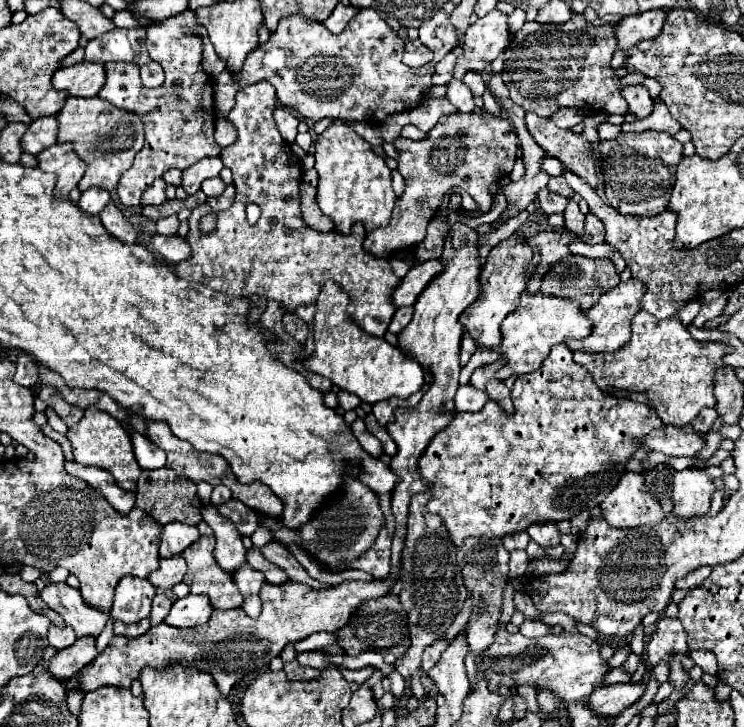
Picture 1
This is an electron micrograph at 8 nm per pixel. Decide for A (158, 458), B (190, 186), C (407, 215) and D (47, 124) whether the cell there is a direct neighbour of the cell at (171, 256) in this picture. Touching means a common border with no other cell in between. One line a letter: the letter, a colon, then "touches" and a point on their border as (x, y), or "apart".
A: apart
B: apart
C: apart
D: apart

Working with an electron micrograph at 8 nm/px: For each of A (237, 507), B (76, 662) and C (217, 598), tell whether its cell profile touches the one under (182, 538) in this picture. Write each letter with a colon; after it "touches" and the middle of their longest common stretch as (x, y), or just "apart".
A: apart
B: apart
C: touches (189, 546)

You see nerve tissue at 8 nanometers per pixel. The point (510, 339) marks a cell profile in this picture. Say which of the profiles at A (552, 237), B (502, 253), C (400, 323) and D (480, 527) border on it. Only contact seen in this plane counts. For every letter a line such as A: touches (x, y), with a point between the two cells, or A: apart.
A: touches (531, 292)
B: touches (504, 318)
C: apart
D: touches (544, 360)

